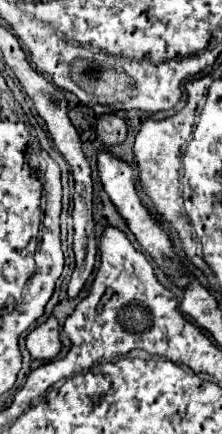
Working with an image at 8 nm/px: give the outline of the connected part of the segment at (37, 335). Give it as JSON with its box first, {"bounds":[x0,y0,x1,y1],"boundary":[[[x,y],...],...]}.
{"bounds":[27,316,61,360],"boundary":[[[49,316],[41,326],[31,330],[27,334],[27,350],[33,358],[39,360],[51,360],[59,354],[61,350],[61,340],[59,340],[59,322],[55,316]]]}

